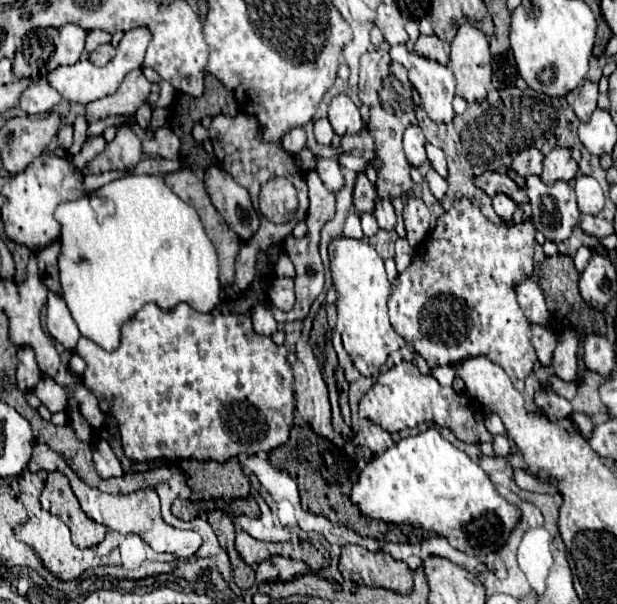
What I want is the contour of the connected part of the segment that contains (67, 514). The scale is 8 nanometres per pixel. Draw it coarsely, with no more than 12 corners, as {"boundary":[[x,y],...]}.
{"boundary":[[48,475],[50,513],[72,531],[74,545],[94,547],[106,527],[86,517],[68,479]]}

